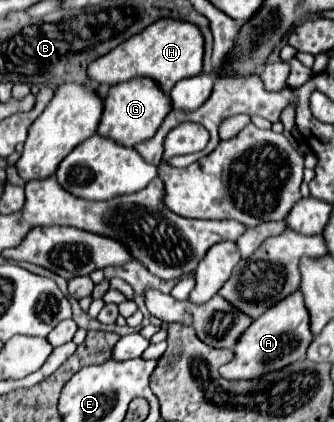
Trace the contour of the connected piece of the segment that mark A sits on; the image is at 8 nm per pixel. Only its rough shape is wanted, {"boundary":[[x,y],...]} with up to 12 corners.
{"boundary":[[294,291],[252,323],[220,367],[256,379],[304,359],[308,311]]}

